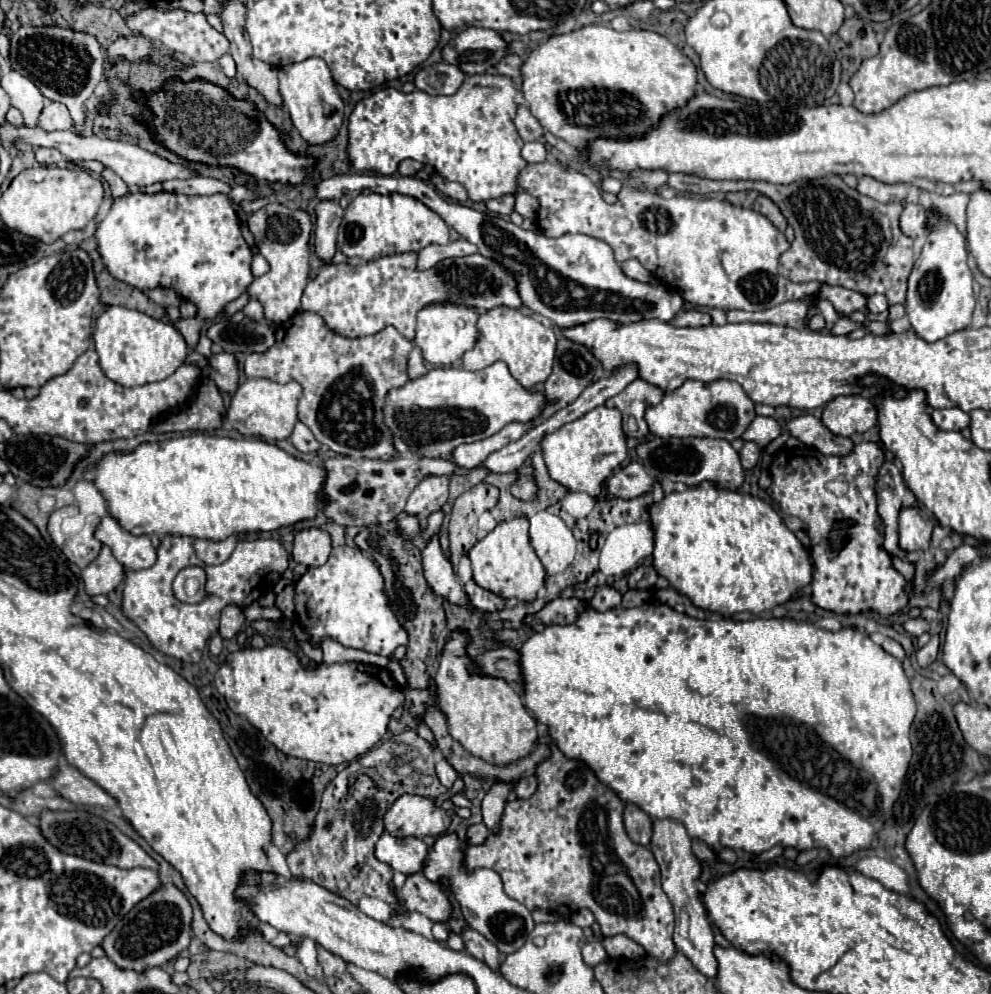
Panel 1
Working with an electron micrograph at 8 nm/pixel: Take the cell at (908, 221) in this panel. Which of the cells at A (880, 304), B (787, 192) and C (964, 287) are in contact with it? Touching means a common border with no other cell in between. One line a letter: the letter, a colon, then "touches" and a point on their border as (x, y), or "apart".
A: apart
B: touches (901, 228)
C: touches (926, 225)

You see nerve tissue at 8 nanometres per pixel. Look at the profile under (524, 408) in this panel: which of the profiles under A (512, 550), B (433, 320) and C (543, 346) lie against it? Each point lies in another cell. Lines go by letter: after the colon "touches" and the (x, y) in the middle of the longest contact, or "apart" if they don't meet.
A: apart
B: touches (442, 366)
C: touches (506, 366)

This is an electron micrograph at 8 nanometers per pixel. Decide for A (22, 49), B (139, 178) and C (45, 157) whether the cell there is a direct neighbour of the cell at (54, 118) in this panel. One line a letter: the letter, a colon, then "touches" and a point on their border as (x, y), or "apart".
A: touches (65, 107)
B: touches (53, 130)
C: apart

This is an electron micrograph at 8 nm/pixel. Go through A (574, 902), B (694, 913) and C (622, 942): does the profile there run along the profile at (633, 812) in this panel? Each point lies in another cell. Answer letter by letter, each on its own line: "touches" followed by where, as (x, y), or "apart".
A: touches (627, 832)
B: touches (651, 832)
C: apart

